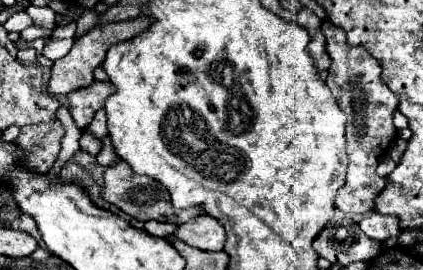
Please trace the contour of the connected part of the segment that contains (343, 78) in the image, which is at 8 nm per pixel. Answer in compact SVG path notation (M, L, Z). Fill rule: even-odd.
M323 22L321 30L325 34L325 50L331 58L325 84L347 116L347 182L337 190L335 206L347 214L367 214L375 210L375 196L385 188L385 182L377 182L375 168L391 140L397 138L397 128L391 120L391 114L397 110L397 96L381 82L381 66L367 50L349 46L345 32L331 22Z

